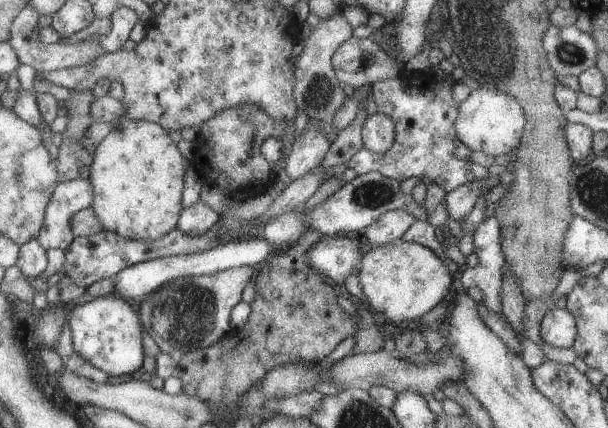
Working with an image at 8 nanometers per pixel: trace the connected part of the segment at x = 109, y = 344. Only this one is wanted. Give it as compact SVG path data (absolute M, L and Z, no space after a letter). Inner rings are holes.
M109 293L106 297L97 297L83 305L72 305L68 316L74 349L88 363L109 376L128 375L142 368L145 357L142 348L143 327L136 303Z

